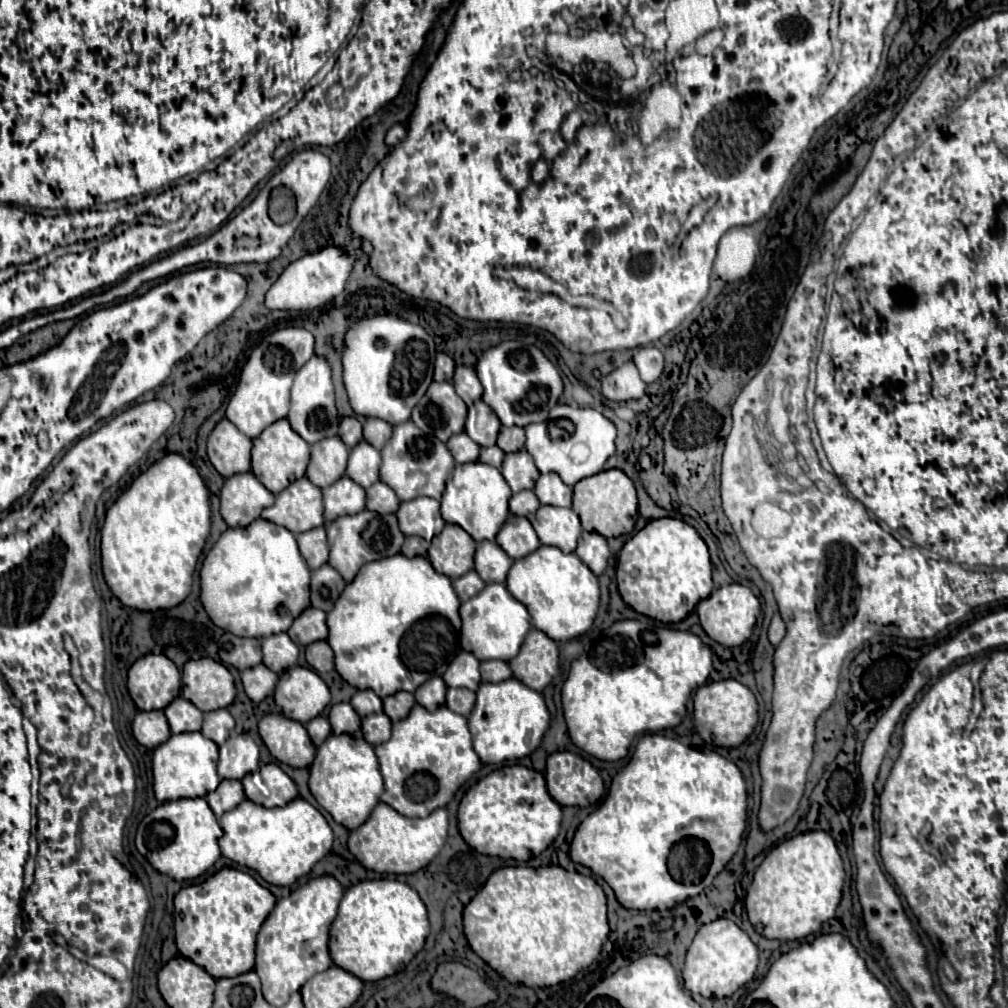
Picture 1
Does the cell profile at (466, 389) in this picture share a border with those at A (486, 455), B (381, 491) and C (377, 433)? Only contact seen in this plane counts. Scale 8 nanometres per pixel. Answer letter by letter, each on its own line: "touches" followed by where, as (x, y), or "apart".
A: apart
B: apart
C: apart

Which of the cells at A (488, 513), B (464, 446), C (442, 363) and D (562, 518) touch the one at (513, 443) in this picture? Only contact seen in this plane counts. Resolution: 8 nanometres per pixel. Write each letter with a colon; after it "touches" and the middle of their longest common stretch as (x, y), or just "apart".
A: apart
B: apart
C: apart
D: apart

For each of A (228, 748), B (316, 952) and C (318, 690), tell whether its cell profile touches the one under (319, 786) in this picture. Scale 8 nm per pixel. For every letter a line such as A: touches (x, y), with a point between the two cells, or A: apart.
A: apart
B: apart
C: apart

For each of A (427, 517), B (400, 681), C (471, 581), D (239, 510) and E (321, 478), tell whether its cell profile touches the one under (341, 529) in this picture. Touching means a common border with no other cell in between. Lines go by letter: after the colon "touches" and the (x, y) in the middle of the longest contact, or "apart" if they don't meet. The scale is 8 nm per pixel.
A: touches (398, 525)
B: touches (372, 561)
C: apart
D: apart
E: apart

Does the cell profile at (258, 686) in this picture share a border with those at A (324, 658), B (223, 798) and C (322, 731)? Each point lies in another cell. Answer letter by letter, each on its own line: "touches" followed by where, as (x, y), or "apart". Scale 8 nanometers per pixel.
A: apart
B: apart
C: apart

